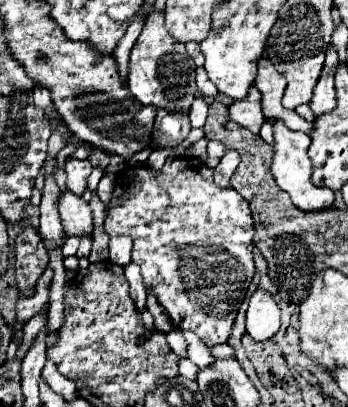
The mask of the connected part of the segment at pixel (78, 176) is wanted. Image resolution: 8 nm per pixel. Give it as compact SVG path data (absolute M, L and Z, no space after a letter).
M68 159L64 165L64 171L68 175L68 189L74 191L74 195L82 195L88 187L88 177L92 173L92 163L88 159Z

